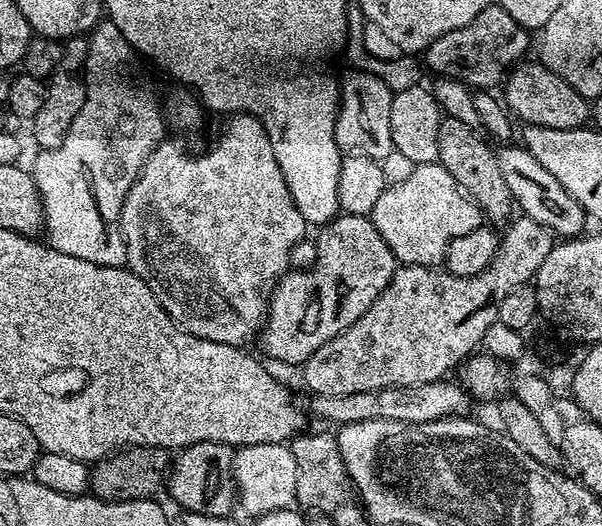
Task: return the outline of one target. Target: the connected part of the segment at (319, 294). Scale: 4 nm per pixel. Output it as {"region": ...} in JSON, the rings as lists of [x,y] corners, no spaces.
{"region":[[[339,213],[317,234],[318,244],[314,247],[314,264],[310,271],[287,270],[268,295],[268,314],[260,331],[262,351],[268,358],[279,359],[282,363],[305,364],[306,359],[316,353],[316,349],[360,321],[360,317],[364,317],[376,297],[384,291],[388,281],[392,281],[396,270],[392,249],[388,249],[384,237],[380,237],[376,225],[367,216]]]}

